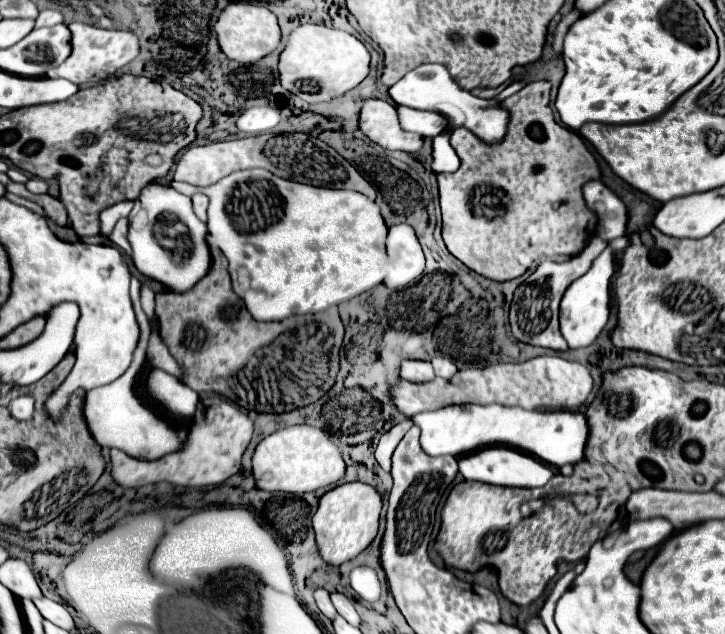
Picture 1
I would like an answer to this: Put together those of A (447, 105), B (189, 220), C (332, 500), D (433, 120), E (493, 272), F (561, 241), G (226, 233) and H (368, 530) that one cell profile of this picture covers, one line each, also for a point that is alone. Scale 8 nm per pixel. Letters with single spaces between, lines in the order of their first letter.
A
B
C H
D
E F
G

